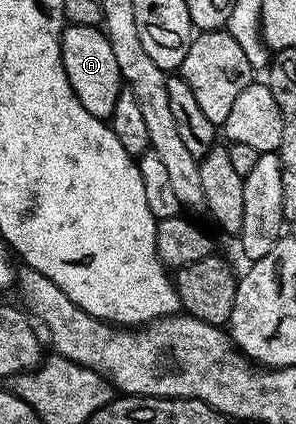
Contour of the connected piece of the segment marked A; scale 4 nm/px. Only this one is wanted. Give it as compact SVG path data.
M66 25L60 39L60 55L64 63L64 75L68 75L68 83L72 83L72 91L76 91L80 107L84 107L88 115L108 119L114 110L118 92L124 86L120 67L116 67L116 54L112 51L112 43L108 43L106 34L97 25Z

